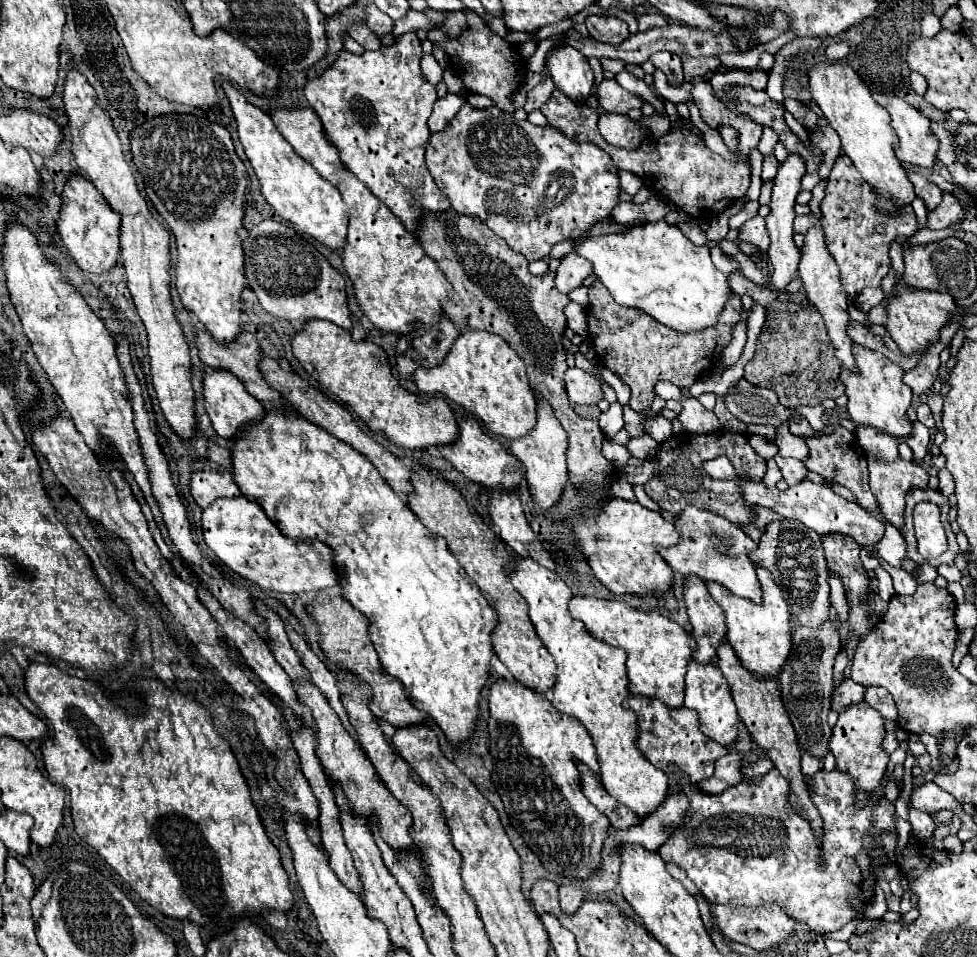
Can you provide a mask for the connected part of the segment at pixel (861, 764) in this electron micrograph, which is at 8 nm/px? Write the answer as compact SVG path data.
M865 700L859 704L849 704L841 714L839 720L833 728L833 736L829 742L829 750L833 752L835 760L837 760L837 770L847 772L855 778L855 784L859 788L857 792L857 806L865 804L867 792L875 790L881 784L881 778L887 770L889 764L889 754L883 750L883 738L885 738L885 730L883 730L883 718L881 714L869 706Z

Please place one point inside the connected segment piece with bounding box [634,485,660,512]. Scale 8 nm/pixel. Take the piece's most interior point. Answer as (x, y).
(641, 496)

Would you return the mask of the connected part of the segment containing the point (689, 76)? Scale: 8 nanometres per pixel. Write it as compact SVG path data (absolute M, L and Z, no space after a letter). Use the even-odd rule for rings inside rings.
M679 54L679 56L683 62L685 80L689 80L689 82L697 76L707 74L709 70L717 70L721 64L717 56L689 56L689 54Z

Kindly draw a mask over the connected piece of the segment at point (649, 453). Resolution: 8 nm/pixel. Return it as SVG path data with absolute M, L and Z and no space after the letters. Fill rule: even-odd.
M639 436L639 438L629 438L629 442L625 444L625 448L627 448L627 452L631 454L631 456L635 456L635 458L643 458L643 460L649 460L649 458L653 458L655 456L655 452L657 452L657 442L653 440L653 438L649 438L649 436Z

